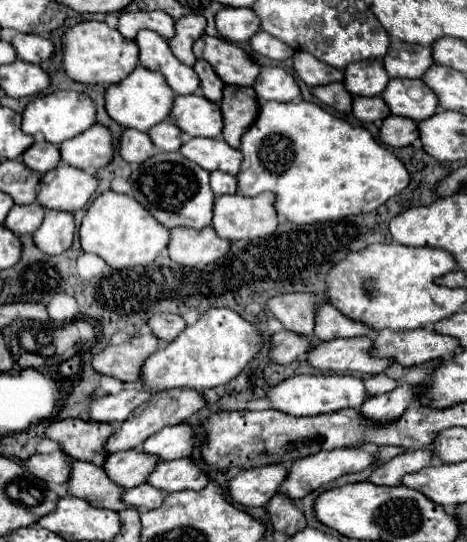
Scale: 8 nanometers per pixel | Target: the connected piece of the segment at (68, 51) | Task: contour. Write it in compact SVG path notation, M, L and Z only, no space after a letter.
M82 21L62 35L62 67L72 81L90 85L120 83L138 65L138 45L100 21Z

